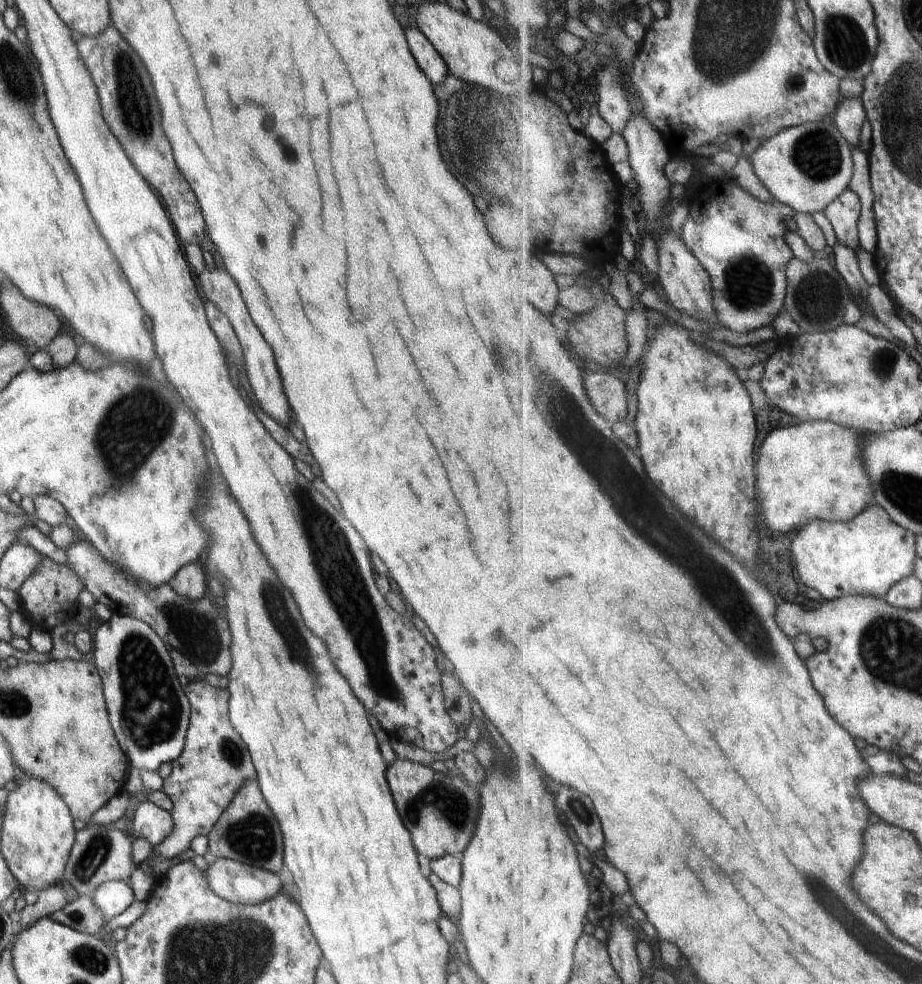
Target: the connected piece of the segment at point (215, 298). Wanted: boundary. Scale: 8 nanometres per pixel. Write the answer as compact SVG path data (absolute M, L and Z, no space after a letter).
M206 266L196 277L196 281L200 282L202 292L204 292L207 300L221 313L224 313L225 317L230 321L243 350L247 382L250 383L251 392L261 404L262 410L275 422L281 422L280 426L289 428L290 406L288 406L288 402L284 398L284 392L282 392L282 380L280 380L280 374L278 374L278 368L276 368L276 362L274 362L274 354L272 354L268 342L262 338L260 330L254 326L254 322L252 322L252 318L250 318L250 314L246 310L246 304L244 304L244 300L240 296L240 290L238 290L236 282L230 278L228 272L218 270L216 266L213 268Z

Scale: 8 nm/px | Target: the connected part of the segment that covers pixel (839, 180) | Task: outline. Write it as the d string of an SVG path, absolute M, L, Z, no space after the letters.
M821 121L798 125L765 140L752 155L752 162L760 180L770 189L773 198L792 206L798 214L825 212L841 194L844 194L855 177L855 155L851 142L835 121Z

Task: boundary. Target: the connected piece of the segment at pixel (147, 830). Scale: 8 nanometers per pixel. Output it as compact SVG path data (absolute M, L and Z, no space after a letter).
M148 800L139 802L132 816L134 824L132 833L138 832L139 837L148 840L154 848L172 832L174 826L171 813Z

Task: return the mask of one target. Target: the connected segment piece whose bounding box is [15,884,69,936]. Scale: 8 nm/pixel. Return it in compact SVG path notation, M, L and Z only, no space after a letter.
M62 884L48 887L43 891L36 892L38 900L34 905L21 903L21 918L16 924L15 936L24 929L27 929L33 922L48 917L52 913L60 912L69 902L66 899L66 891Z

